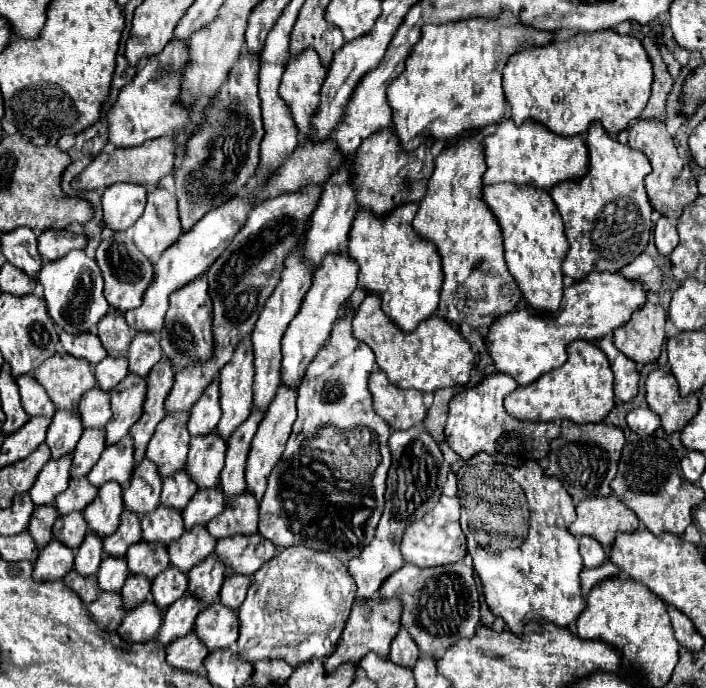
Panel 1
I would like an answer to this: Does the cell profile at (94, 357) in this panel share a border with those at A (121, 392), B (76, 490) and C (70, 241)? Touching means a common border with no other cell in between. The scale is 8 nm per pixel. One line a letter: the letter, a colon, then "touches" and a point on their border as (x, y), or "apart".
A: apart
B: apart
C: apart

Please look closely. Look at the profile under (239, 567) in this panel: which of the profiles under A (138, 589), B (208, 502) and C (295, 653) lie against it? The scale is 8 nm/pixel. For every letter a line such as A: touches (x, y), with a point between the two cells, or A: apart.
A: apart
B: apart
C: touches (263, 564)

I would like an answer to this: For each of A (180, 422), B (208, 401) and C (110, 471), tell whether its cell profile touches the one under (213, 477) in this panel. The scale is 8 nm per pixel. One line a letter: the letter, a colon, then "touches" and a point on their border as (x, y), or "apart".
A: touches (187, 453)
B: touches (203, 436)
C: apart

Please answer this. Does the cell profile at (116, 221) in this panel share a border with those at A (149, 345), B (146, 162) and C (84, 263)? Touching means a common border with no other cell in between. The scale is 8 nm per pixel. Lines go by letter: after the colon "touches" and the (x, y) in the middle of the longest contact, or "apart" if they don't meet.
A: apart
B: touches (124, 182)
C: apart

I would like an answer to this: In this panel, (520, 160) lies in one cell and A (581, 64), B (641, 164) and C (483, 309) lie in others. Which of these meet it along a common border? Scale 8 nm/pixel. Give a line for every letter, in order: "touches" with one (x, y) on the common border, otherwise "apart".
A: touches (545, 126)
B: touches (584, 173)
C: touches (484, 164)

